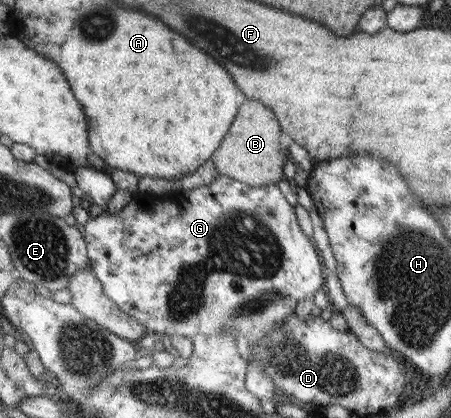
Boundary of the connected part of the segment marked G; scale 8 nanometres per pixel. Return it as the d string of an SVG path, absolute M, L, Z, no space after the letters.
M220 176L216 182L211 182L206 186L199 186L192 190L184 190L179 192L179 200L175 202L165 202L163 198L155 197L152 194L145 194L141 197L133 198L125 208L118 212L103 212L97 218L90 218L86 224L78 224L77 228L82 233L84 242L87 245L88 259L90 260L90 270L98 278L102 284L103 292L114 305L122 312L129 314L138 324L145 329L152 330L154 333L162 336L178 334L186 338L193 338L198 334L210 336L215 332L227 330L231 328L237 340L237 349L240 355L246 358L248 363L245 375L245 387L259 399L272 399L275 390L273 380L262 370L260 362L252 360L250 351L253 346L261 340L267 332L271 331L273 324L284 322L295 314L295 308L300 300L312 298L320 289L325 289L326 269L323 264L323 258L318 254L314 242L310 242L310 238L302 233L302 228L298 223L295 215L294 207L286 200L284 193L279 189L278 185L269 184L268 186L248 186L246 183Z

